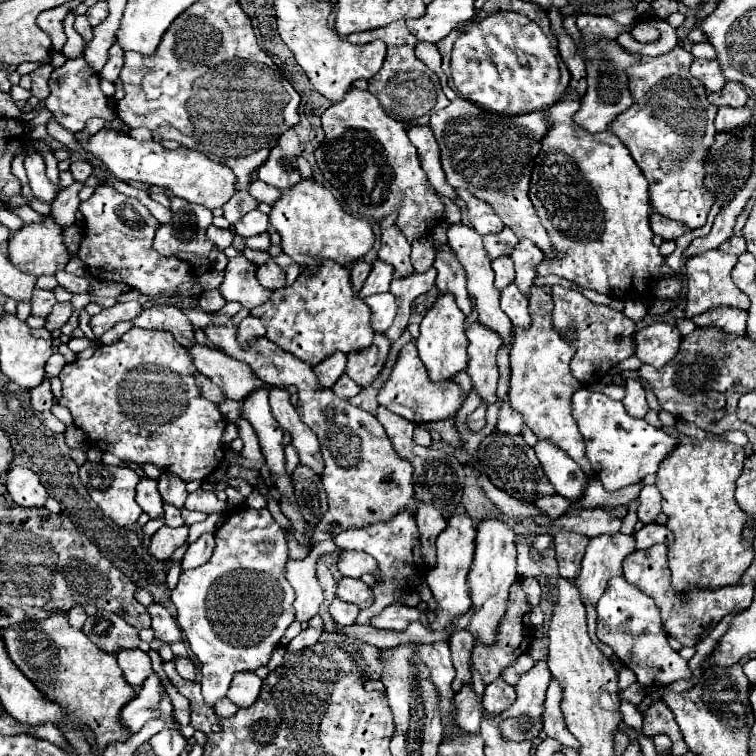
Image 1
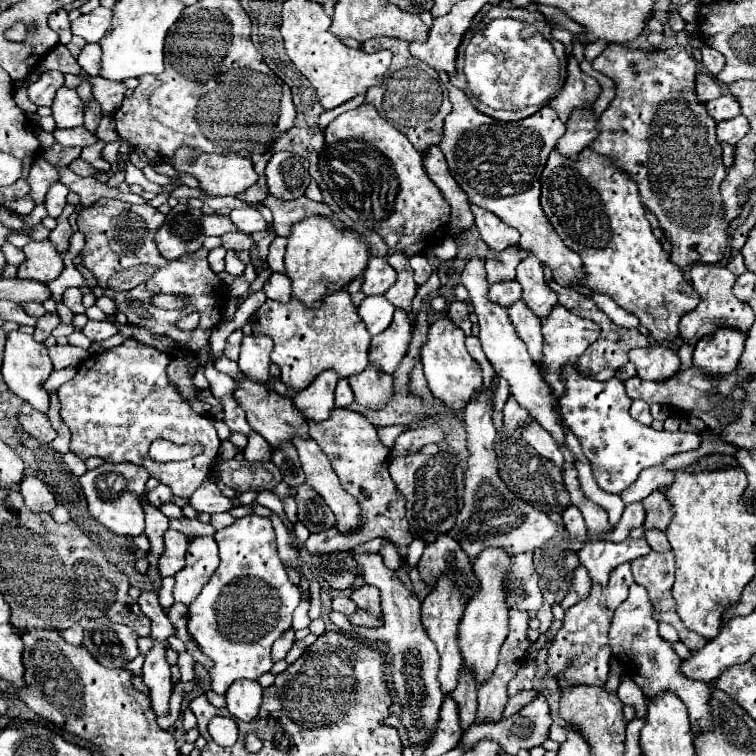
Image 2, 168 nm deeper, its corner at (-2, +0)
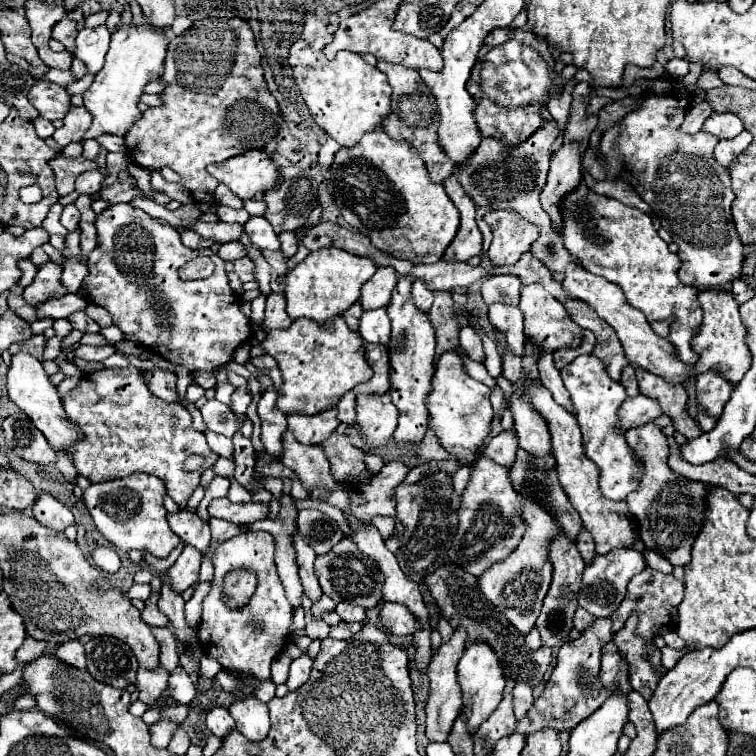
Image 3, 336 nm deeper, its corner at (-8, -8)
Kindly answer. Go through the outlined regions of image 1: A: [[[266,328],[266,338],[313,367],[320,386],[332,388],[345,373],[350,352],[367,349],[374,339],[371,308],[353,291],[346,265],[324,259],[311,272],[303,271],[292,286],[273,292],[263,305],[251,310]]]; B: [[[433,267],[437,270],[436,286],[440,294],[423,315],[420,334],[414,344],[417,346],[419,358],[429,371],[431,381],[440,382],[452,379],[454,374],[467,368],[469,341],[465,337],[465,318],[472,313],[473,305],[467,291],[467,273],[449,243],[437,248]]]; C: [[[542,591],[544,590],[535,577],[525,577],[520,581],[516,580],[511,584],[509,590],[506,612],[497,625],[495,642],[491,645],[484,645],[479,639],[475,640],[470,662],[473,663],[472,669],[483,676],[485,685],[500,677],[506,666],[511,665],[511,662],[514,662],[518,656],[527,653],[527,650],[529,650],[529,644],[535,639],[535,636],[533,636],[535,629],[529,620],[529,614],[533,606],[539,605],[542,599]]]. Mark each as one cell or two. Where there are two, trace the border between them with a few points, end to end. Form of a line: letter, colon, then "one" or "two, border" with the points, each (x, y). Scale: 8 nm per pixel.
A: two, border (348, 354), (338, 350), (312, 366)
B: two, border (440, 293), (449, 292), (454, 298), (456, 305), (466, 316)
C: two, border (520, 581), (523, 593), (533, 605)

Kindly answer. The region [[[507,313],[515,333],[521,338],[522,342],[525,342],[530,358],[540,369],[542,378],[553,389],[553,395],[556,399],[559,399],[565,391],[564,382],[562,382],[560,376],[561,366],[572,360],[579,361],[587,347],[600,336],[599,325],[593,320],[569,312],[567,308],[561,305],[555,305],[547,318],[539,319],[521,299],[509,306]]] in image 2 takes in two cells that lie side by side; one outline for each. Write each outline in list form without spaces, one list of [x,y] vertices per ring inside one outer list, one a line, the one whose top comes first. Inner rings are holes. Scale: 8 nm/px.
[[[521,299],[514,302],[512,306],[509,306],[507,313],[509,314],[509,319],[511,319],[515,333],[527,345],[530,358],[533,359],[538,369],[542,369],[544,365],[544,354],[542,352],[544,341],[541,319],[537,318]]]
[[[555,305],[549,316],[541,319],[541,324],[544,341],[542,348],[544,365],[540,371],[542,378],[553,389],[553,395],[555,395],[556,399],[559,399],[565,391],[564,382],[562,382],[560,376],[561,366],[572,360],[579,361],[587,347],[600,336],[601,329],[593,320],[577,316],[577,314],[569,312],[567,308],[561,305]]]

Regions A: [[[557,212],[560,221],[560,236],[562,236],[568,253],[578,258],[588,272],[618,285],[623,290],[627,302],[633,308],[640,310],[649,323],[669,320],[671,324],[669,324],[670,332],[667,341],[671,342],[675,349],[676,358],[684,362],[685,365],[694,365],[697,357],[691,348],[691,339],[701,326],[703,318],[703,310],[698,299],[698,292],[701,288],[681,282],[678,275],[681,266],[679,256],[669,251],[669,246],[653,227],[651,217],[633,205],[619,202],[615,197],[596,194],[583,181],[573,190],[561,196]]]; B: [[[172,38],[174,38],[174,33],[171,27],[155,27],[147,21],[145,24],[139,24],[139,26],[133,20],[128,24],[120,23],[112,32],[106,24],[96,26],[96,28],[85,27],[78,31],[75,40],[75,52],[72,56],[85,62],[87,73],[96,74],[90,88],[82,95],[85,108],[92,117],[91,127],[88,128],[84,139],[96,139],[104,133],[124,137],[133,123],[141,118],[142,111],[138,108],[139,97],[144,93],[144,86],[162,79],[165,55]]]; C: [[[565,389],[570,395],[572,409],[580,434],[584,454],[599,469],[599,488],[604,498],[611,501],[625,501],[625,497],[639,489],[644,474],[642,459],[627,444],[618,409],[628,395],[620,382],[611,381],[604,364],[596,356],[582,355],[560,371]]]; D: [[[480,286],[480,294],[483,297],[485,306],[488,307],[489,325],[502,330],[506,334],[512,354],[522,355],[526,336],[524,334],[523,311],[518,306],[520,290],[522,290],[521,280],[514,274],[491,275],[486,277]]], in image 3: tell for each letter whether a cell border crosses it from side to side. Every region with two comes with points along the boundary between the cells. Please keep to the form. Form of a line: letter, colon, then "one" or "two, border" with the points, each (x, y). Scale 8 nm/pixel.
A: one
B: two, border (111, 32), (109, 34), (109, 47), (104, 56), (103, 64), (96, 72), (96, 75)
C: one
D: two, border (517, 305), (515, 303), (494, 301), (487, 306)

